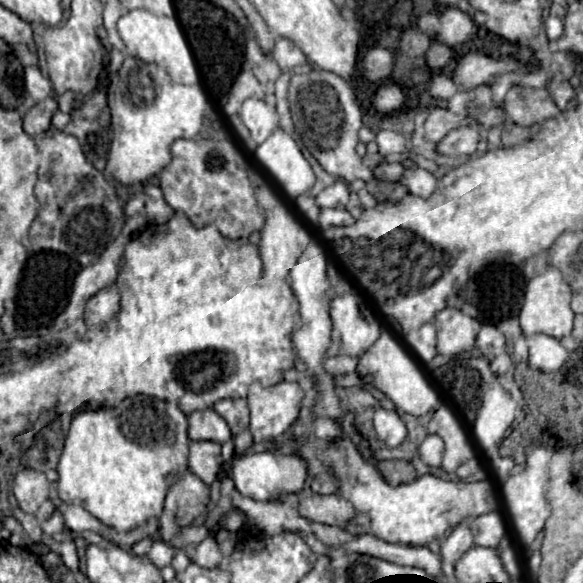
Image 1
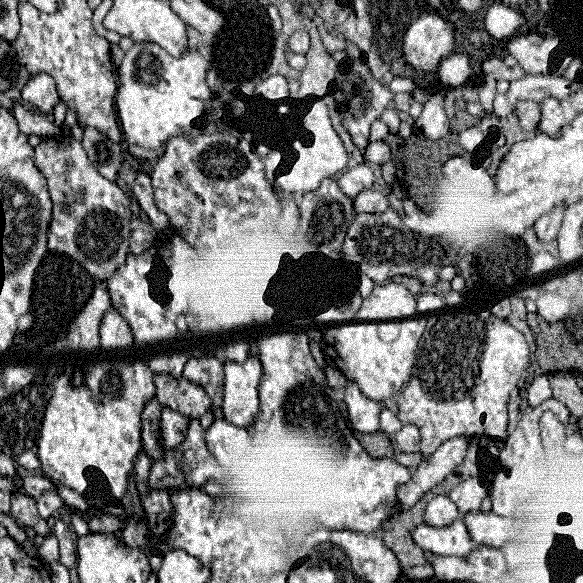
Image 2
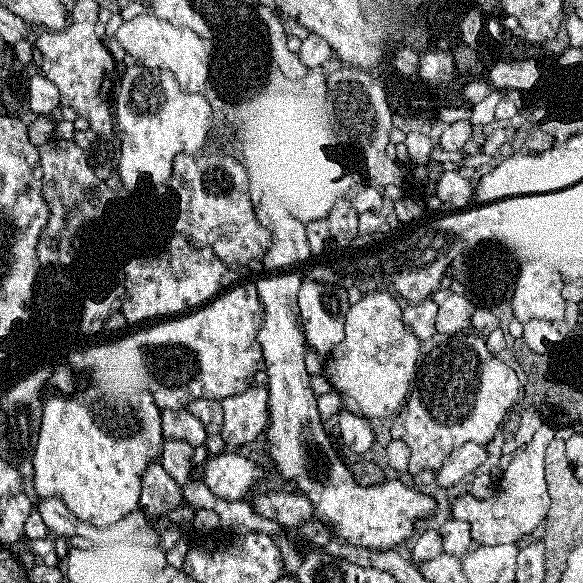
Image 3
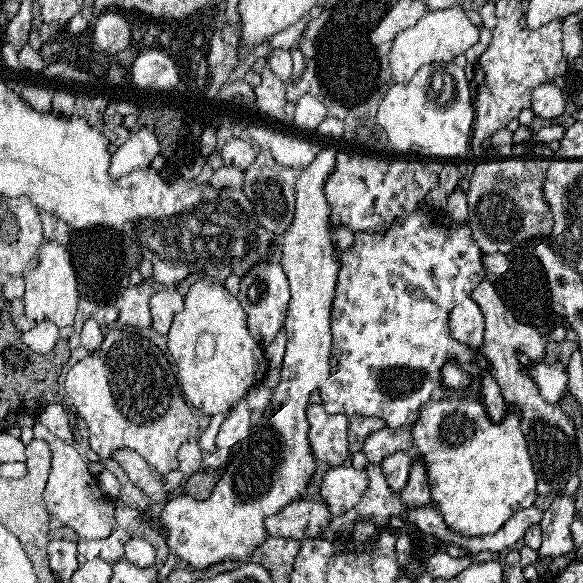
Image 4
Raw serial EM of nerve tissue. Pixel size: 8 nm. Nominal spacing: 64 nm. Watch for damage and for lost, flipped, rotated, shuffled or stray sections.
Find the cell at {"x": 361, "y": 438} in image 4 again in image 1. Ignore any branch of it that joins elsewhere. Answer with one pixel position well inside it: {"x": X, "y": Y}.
{"x": 236, "y": 411}

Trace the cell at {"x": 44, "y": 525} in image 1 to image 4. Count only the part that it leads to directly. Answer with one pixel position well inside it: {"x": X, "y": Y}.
{"x": 531, "y": 539}

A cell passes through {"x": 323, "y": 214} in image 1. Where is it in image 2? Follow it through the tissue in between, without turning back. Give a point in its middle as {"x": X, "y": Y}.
{"x": 367, "y": 203}

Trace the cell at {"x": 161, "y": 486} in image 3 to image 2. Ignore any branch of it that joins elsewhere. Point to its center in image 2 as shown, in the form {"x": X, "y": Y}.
{"x": 151, "y": 418}

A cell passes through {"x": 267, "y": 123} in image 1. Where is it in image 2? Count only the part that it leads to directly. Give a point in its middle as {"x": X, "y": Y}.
{"x": 275, "y": 90}

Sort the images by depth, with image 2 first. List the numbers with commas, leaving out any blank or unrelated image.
2, 4, 3, 1

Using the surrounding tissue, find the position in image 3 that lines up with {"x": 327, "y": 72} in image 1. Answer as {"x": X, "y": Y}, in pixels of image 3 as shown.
{"x": 355, "y": 69}

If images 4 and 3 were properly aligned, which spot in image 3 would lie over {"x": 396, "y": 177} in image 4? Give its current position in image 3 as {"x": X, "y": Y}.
{"x": 204, "y": 218}

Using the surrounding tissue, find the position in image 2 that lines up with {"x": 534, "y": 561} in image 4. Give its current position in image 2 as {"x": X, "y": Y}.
{"x": 43, "y": 532}

